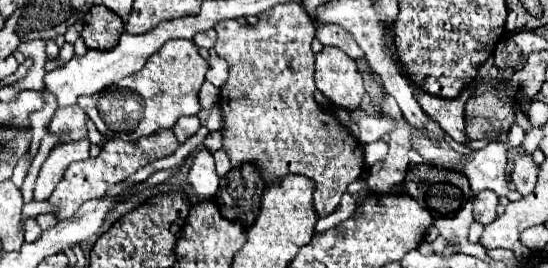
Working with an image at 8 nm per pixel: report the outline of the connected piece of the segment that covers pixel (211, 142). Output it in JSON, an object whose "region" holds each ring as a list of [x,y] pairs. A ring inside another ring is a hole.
{"region":[[[221,131],[211,132],[203,142],[203,145],[213,154],[223,145],[223,138]]]}

